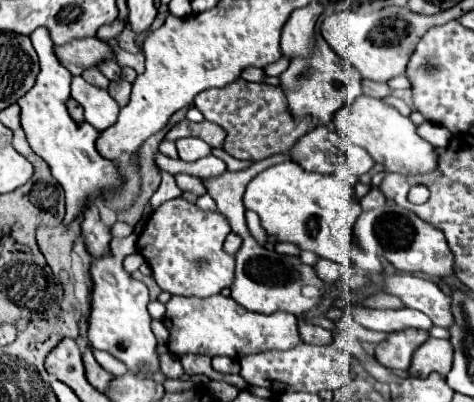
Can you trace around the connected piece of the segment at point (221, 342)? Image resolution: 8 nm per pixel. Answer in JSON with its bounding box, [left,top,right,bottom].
[162,294,302,360]

